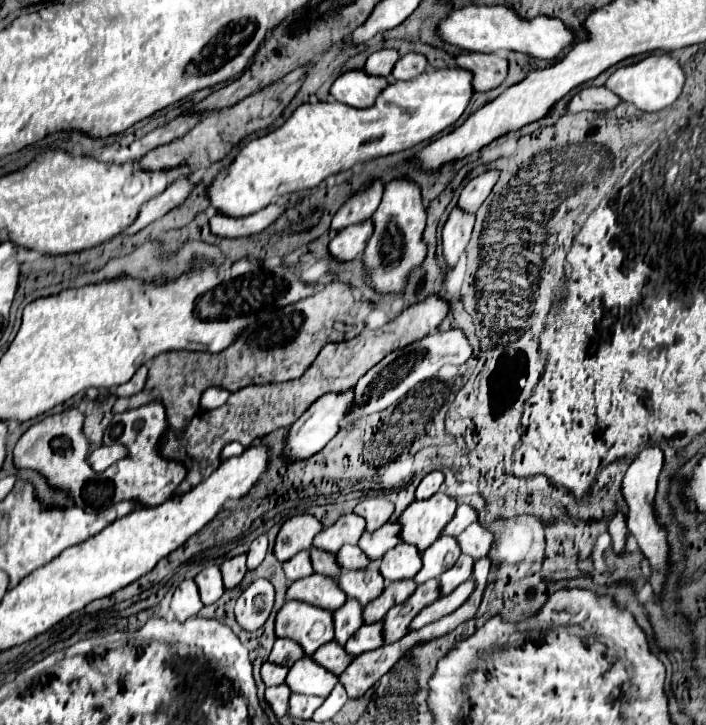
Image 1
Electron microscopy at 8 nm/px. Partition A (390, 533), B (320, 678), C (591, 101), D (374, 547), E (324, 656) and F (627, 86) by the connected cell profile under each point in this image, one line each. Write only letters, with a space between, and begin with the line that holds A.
A D
B
C
E
F

